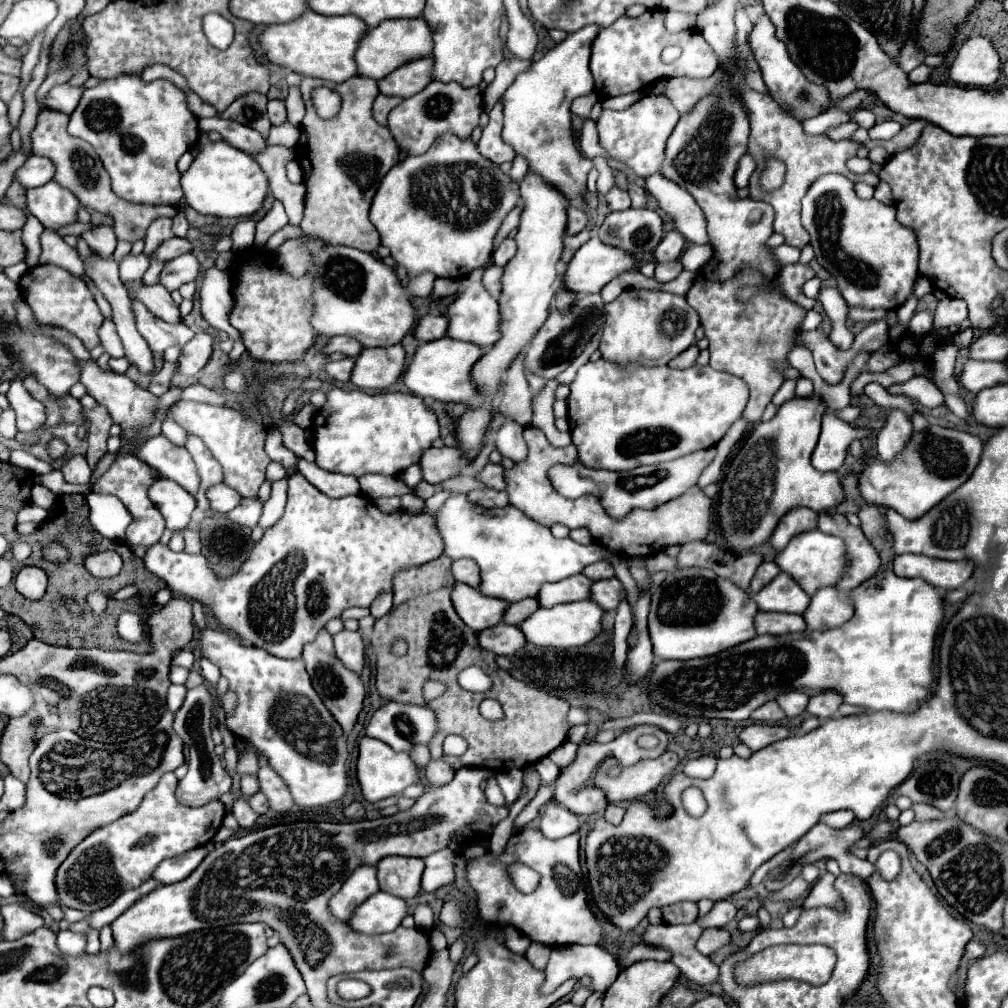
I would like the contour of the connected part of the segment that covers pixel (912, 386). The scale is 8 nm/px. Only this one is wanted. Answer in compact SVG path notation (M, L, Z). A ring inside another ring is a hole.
M916 376L904 384L894 384L888 388L890 394L904 394L908 398L914 398L924 408L938 408L944 404L942 392L924 376Z

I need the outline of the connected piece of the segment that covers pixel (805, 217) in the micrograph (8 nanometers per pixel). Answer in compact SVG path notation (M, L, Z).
M824 174L810 186L808 194L802 200L802 226L810 234L810 244L814 248L818 264L836 278L838 290L850 308L860 306L868 310L896 310L906 302L918 278L918 244L916 232L896 220L894 206L886 206L874 198L862 200L854 194L854 184L846 176Z

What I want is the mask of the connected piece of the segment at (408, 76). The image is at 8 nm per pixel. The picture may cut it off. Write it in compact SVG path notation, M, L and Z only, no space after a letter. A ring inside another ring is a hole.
M430 58L412 60L408 64L402 64L400 68L396 68L396 72L390 72L388 76L380 78L378 88L386 96L408 98L430 84L430 70L432 70Z

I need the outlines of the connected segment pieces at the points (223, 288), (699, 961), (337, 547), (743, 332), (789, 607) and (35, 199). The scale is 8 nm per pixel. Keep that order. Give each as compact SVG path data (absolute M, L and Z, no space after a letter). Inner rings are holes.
M210 268L206 272L200 288L200 306L202 306L202 316L210 324L214 324L216 330L226 332L230 340L234 340L234 350L230 352L229 357L234 358L231 363L235 362L244 352L244 344L240 340L240 332L230 326L230 312L234 306L230 274L218 268Z
M698 924L686 926L648 926L642 934L642 942L652 948L662 948L672 954L670 962L680 968L680 972L696 982L696 984L710 984L718 978L718 966L704 954L696 950L696 940L700 938L702 928Z
M292 474L288 476L288 502L284 516L264 532L258 544L254 544L254 548L250 550L250 558L236 574L228 578L218 578L202 554L190 556L186 552L172 552L168 546L162 544L150 546L146 550L144 562L152 574L166 580L168 588L202 602L220 626L238 634L244 642L262 648L278 658L302 658L304 644L312 642L332 618L340 618L340 612L352 606L368 608L380 592L390 590L392 576L400 568L426 564L442 556L442 538L434 520L426 512L380 512L380 520L376 520L368 514L368 506L374 504L370 504L370 500L364 496L330 498L322 494L316 486L312 486L302 474Z
M746 68L718 70L724 72L724 80L718 82L710 94L702 96L690 112L680 116L672 136L668 138L666 160L660 172L686 188L706 214L708 238L714 254L710 262L696 272L694 284L686 298L688 304L700 314L704 336L710 340L710 366L746 380L750 388L750 402L744 410L744 418L748 422L760 422L764 408L786 380L784 368L788 368L788 354L792 346L804 344L810 348L818 374L826 382L838 384L844 376L844 368L860 352L872 354L890 338L884 320L872 322L868 328L856 334L852 348L844 352L832 346L824 334L802 330L802 320L808 310L792 302L782 290L776 288L782 264L774 258L772 248L766 244L774 234L774 210L766 202L738 198L736 194L734 174L738 160L748 150L750 134L748 110L738 96L740 88L746 84ZM744 288L756 288L760 292L756 292L750 300L740 302L738 292Z
M784 572L778 574L760 592L756 592L756 594L750 592L750 598L758 604L758 610L790 612L790 614L802 614L810 602L808 594Z
M54 180L40 188L28 190L26 198L28 198L30 214L34 214L44 228L52 228L52 230L64 224L72 224L80 208L78 198Z

